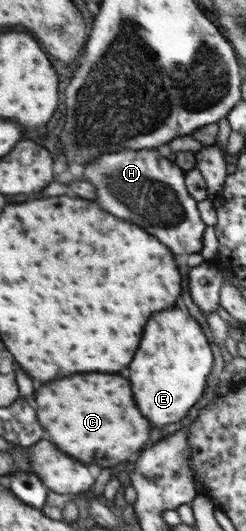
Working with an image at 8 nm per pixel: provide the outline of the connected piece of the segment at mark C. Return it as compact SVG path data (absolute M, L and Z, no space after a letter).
M82 373L48 381L34 391L36 419L62 453L100 467L114 467L140 451L150 433L150 425L138 413L130 385L118 375Z

